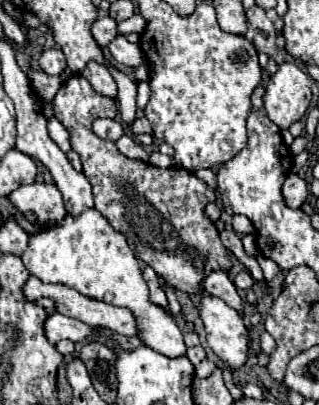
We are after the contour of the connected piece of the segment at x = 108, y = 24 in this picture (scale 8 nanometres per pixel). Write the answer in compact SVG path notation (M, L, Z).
M102 17L96 19L92 25L92 37L96 39L96 43L100 47L106 47L110 41L114 41L118 37L118 23L112 17Z

